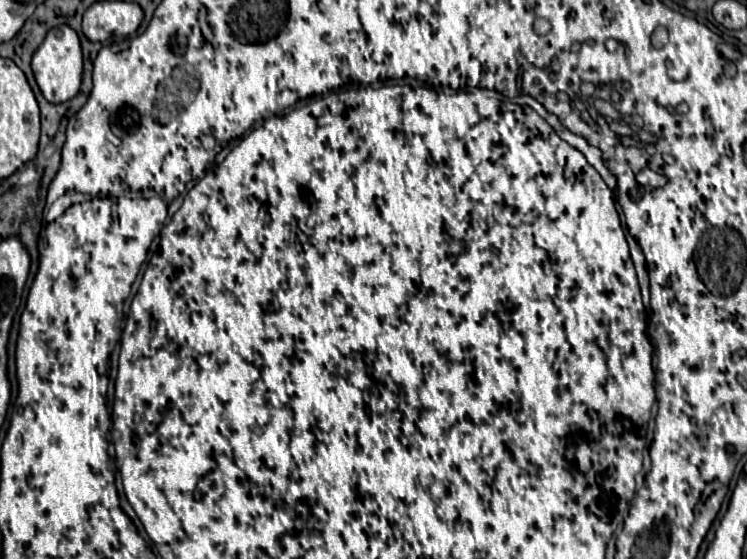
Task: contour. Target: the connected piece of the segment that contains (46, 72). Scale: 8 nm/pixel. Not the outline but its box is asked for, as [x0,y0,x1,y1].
[31,25,83,105]

